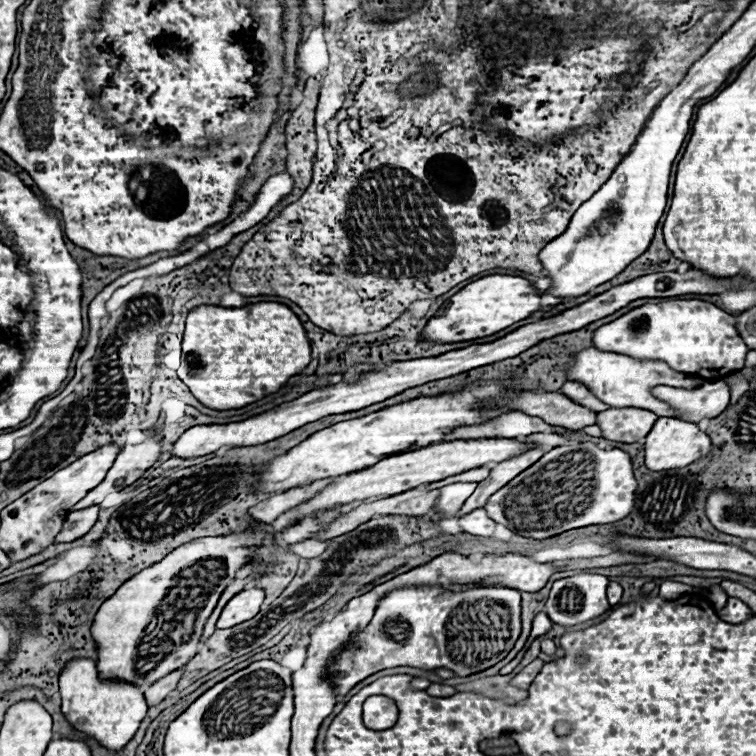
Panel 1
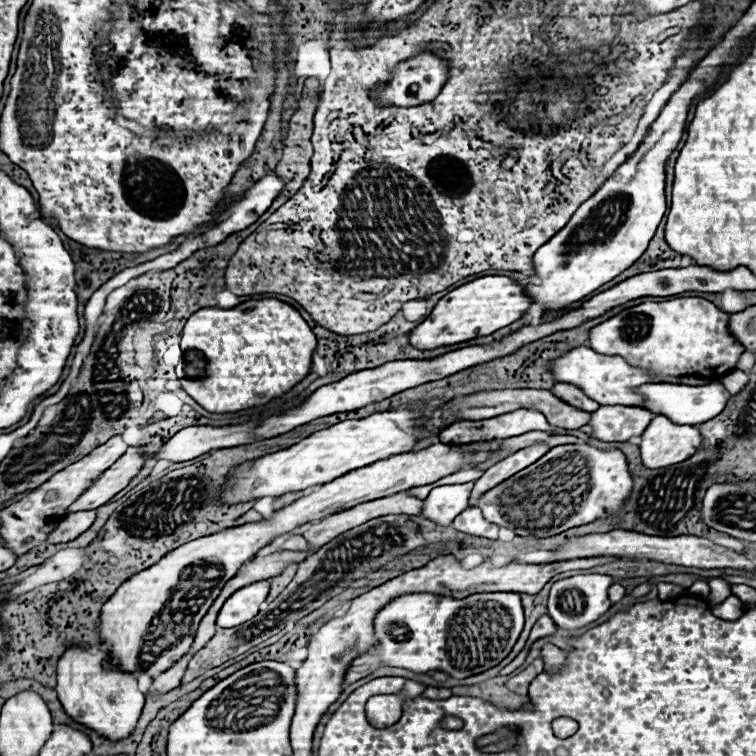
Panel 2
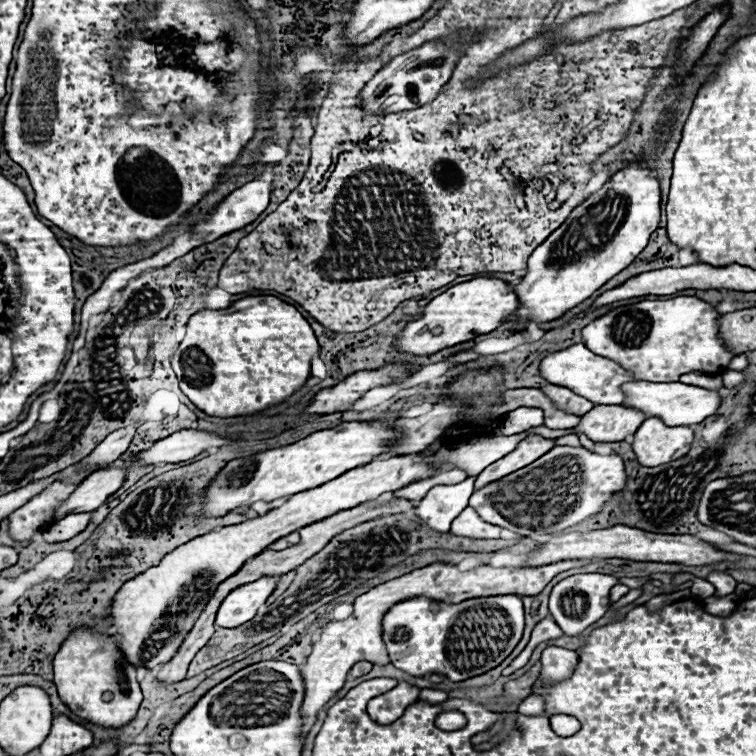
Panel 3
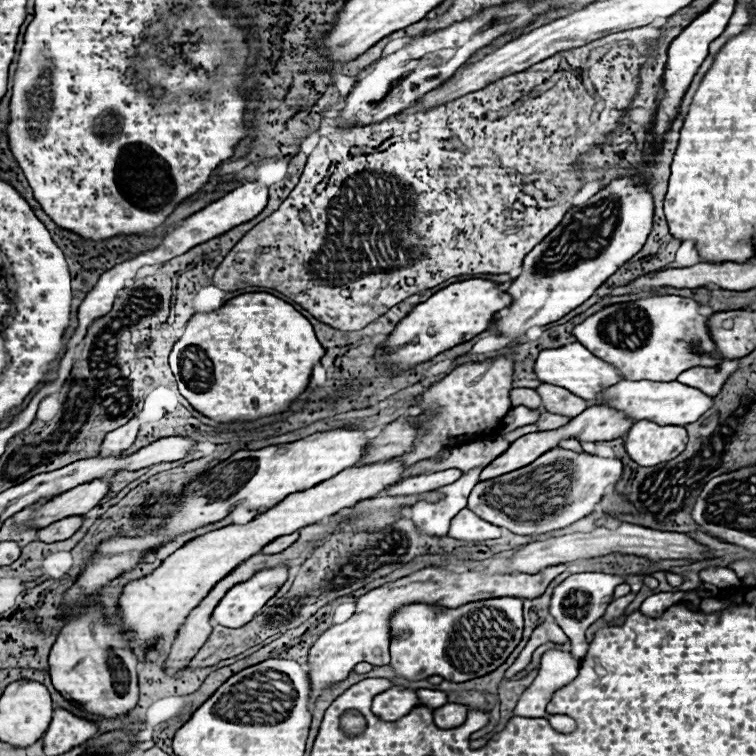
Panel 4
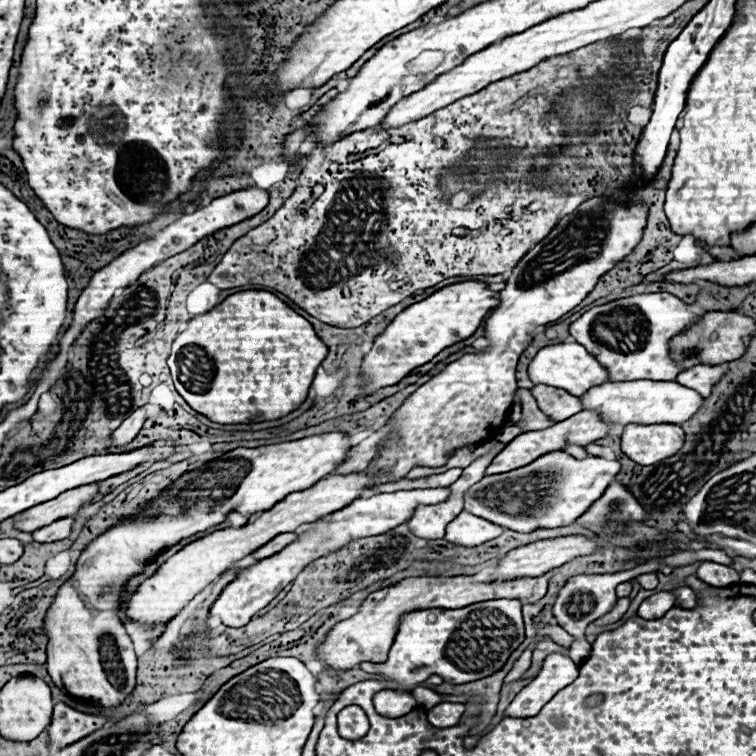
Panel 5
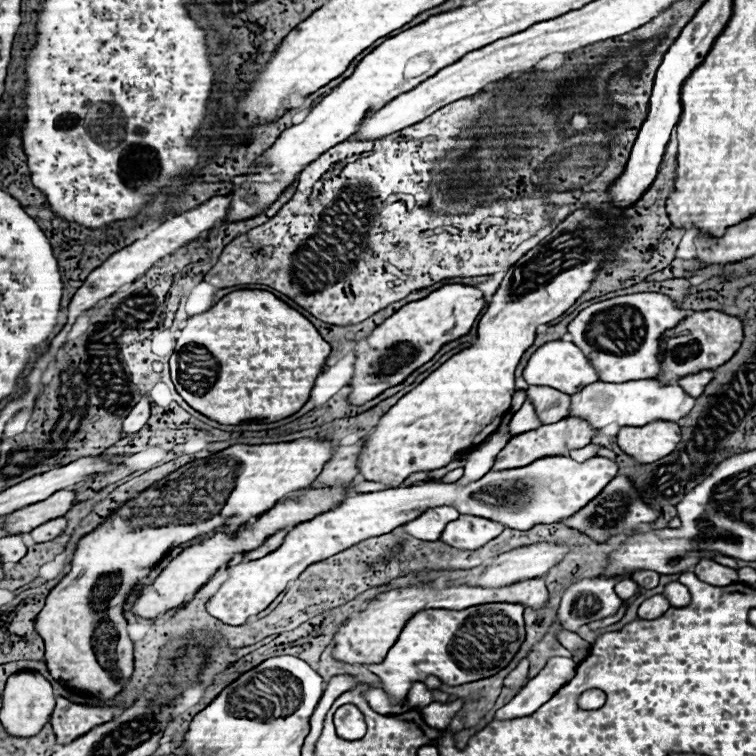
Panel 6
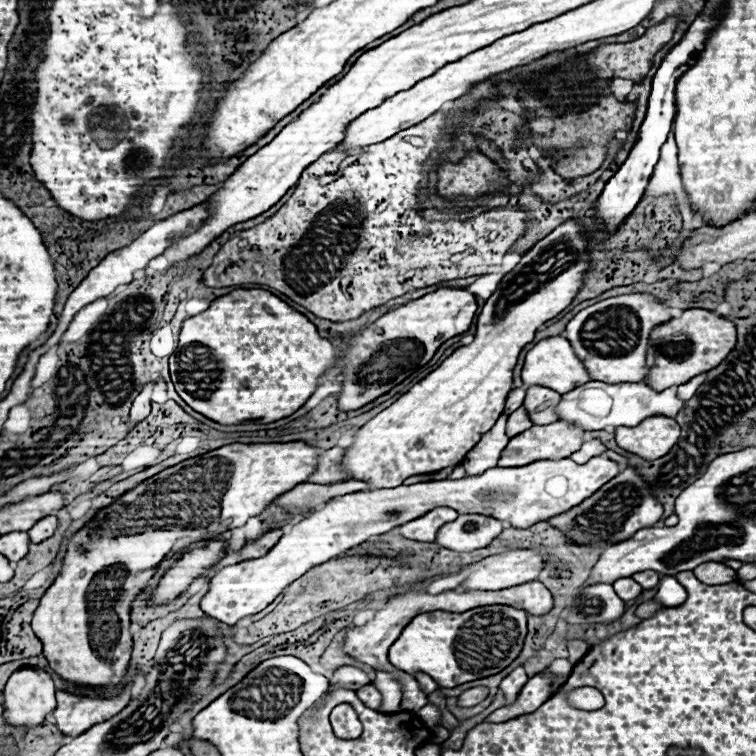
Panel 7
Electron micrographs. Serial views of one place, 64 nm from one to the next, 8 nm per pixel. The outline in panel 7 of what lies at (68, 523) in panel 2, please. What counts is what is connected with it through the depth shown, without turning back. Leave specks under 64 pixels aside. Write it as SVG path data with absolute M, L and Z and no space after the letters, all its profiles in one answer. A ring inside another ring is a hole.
M48 516L42 518L36 526L32 526L32 530L28 530L30 542L44 542L44 538L50 538L58 528L58 518L56 516Z

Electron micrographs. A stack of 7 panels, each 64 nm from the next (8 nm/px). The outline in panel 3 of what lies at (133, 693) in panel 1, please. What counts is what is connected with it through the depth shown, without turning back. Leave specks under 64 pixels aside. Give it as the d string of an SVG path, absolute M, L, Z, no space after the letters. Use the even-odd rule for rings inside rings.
M76 630L64 640L54 658L54 684L62 702L76 716L102 728L124 728L132 722L142 702L136 668L120 654L116 640L88 630Z

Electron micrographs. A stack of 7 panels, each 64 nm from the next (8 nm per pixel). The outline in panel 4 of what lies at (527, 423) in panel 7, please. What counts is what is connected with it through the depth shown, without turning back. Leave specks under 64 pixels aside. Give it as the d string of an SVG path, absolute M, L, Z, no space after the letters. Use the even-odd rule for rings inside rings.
M514 388L510 390L510 402L512 402L512 408L516 406L526 406L526 408L542 408L542 400L538 396L538 392L534 388ZM544 410L544 412L540 414L536 426L540 426L540 430L556 430L556 428L568 424L570 420L572 420L572 418L568 418L568 416L560 416L560 414L552 414L552 412Z

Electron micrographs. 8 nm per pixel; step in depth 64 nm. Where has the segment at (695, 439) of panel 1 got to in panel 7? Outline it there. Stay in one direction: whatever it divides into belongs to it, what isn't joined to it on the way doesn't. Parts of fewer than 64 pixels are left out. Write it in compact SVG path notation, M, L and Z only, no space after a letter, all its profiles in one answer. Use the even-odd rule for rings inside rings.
M652 416L640 426L616 428L616 444L644 460L656 460L670 452L680 438L680 426L674 418Z

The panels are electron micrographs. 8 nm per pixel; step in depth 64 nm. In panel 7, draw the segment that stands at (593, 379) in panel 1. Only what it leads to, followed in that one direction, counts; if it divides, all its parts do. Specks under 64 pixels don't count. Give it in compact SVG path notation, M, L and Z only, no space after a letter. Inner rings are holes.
M552 336L546 340L540 340L528 354L522 368L522 382L528 386L548 386L560 394L566 394L574 390L576 386L582 386L584 382L592 380L588 370L584 368L582 360L576 356L570 342L562 336Z

